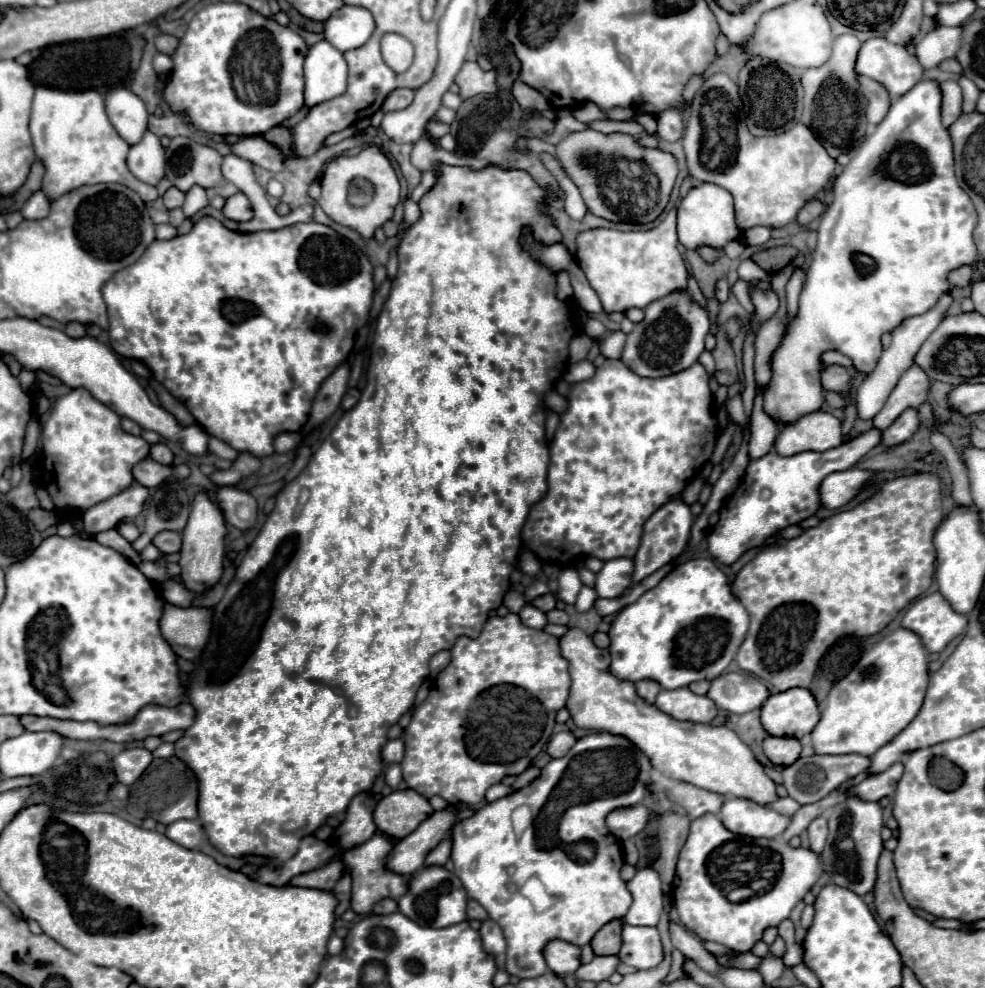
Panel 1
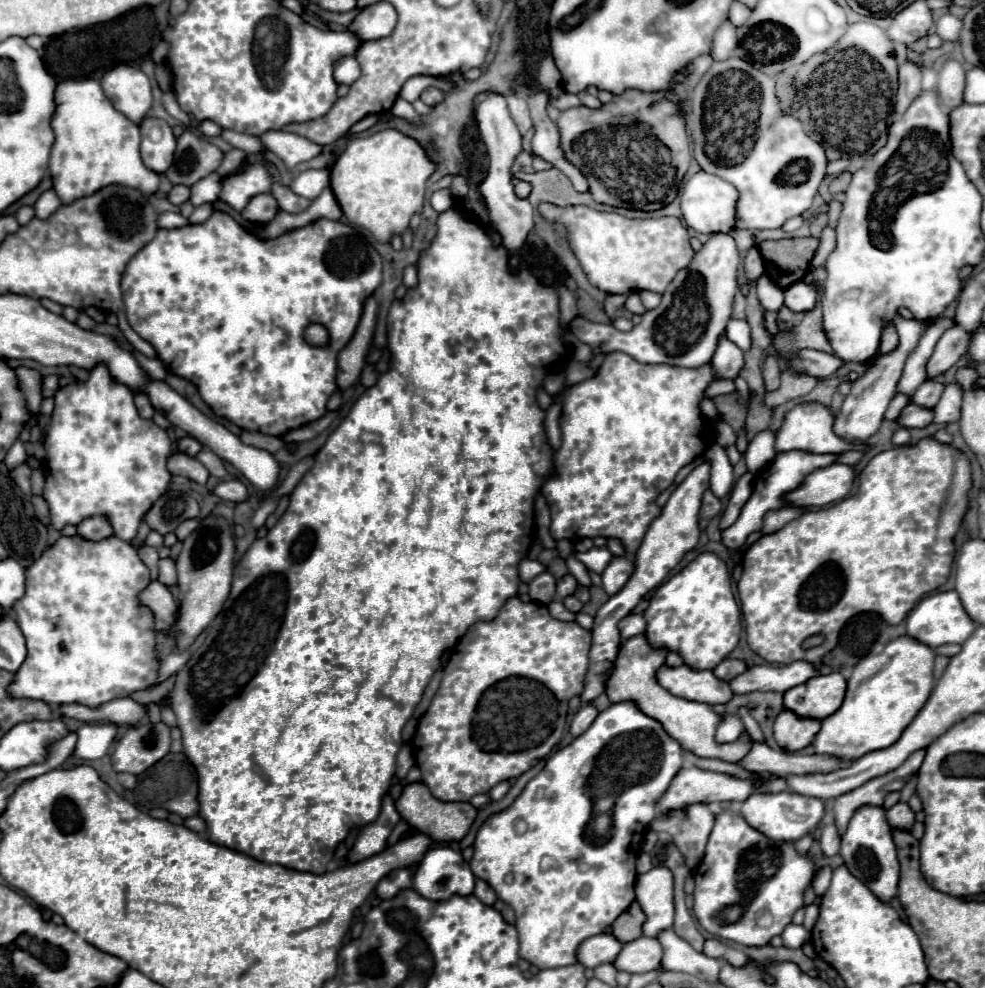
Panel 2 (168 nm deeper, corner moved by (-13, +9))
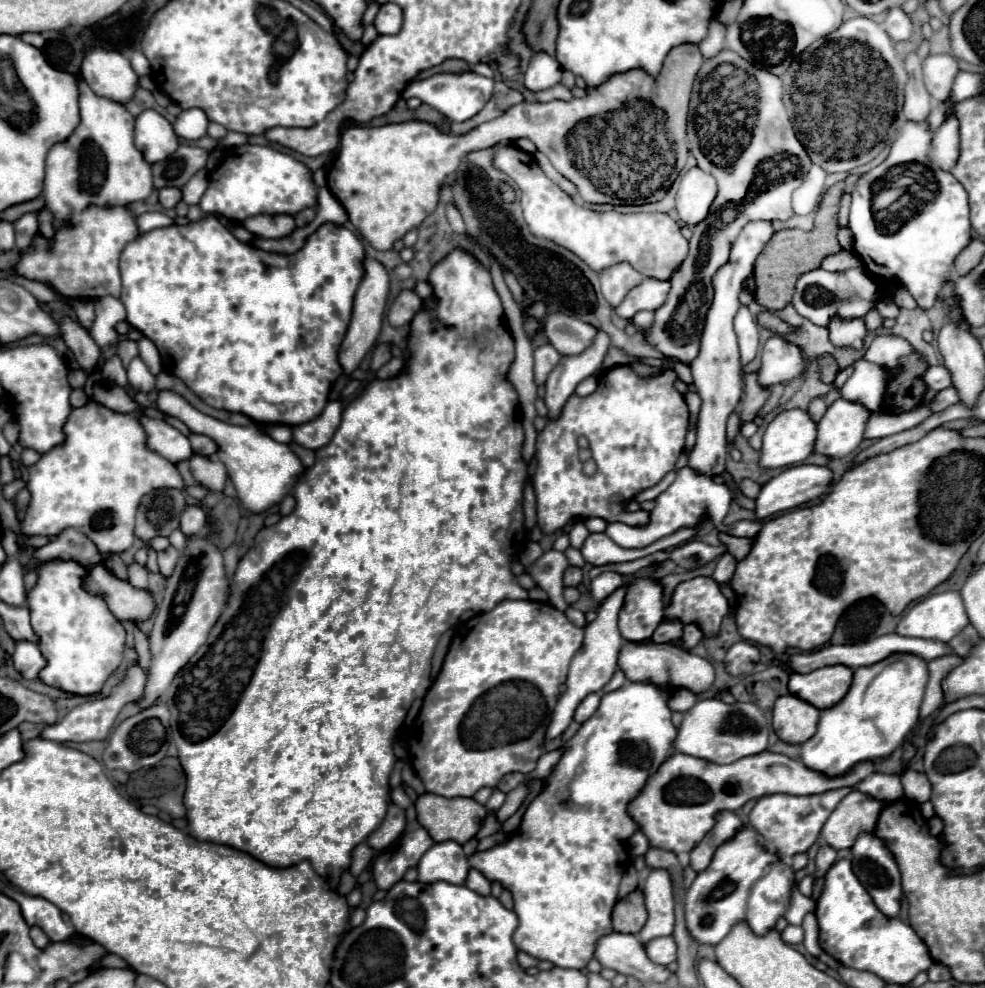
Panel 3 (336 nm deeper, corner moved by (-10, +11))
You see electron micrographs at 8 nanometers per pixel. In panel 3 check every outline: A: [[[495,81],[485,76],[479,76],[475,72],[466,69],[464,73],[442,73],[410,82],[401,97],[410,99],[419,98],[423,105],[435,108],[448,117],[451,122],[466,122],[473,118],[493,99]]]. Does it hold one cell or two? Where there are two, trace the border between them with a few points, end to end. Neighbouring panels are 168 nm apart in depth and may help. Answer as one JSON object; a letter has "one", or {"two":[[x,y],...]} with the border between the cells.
{"A":"one"}

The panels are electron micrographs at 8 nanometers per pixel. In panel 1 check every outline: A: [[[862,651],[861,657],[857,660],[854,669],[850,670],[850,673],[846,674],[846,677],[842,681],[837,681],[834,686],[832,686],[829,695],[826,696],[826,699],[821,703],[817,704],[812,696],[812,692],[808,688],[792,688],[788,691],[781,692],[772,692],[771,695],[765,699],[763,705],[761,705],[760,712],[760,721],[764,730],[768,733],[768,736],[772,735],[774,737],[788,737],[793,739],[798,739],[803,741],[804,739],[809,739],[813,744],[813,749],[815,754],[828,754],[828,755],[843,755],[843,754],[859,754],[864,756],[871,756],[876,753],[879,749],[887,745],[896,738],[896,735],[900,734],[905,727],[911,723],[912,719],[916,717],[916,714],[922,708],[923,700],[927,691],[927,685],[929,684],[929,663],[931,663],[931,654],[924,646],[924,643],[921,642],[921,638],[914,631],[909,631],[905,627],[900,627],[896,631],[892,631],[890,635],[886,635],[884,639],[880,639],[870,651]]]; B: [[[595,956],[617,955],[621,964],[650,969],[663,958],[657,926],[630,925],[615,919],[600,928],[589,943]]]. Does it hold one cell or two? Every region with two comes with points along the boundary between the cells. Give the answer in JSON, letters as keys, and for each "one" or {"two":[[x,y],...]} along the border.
{"A":{"two":[[819,704],[819,718],[809,733],[808,738]]},"B":{"two":[[623,922],[620,932],[621,943],[617,954]]}}

